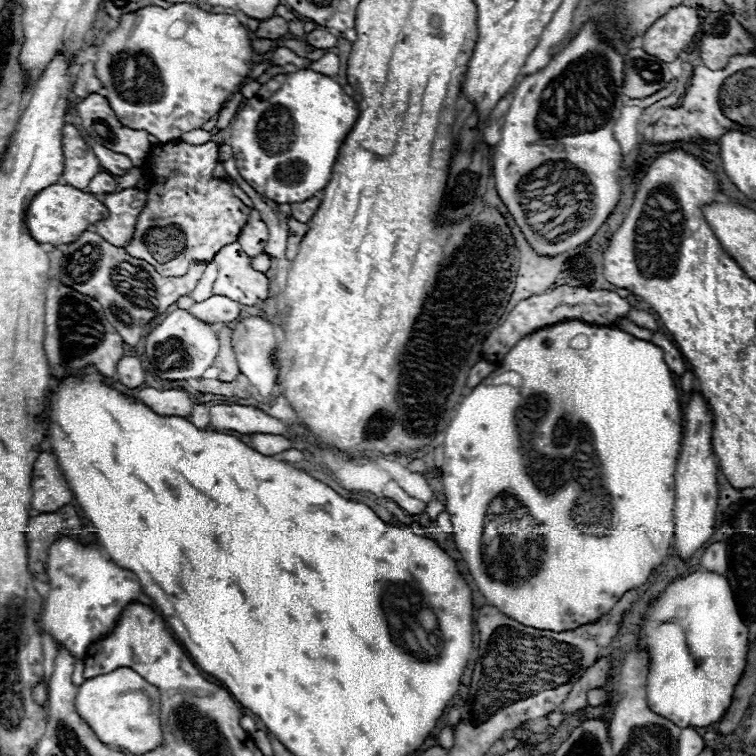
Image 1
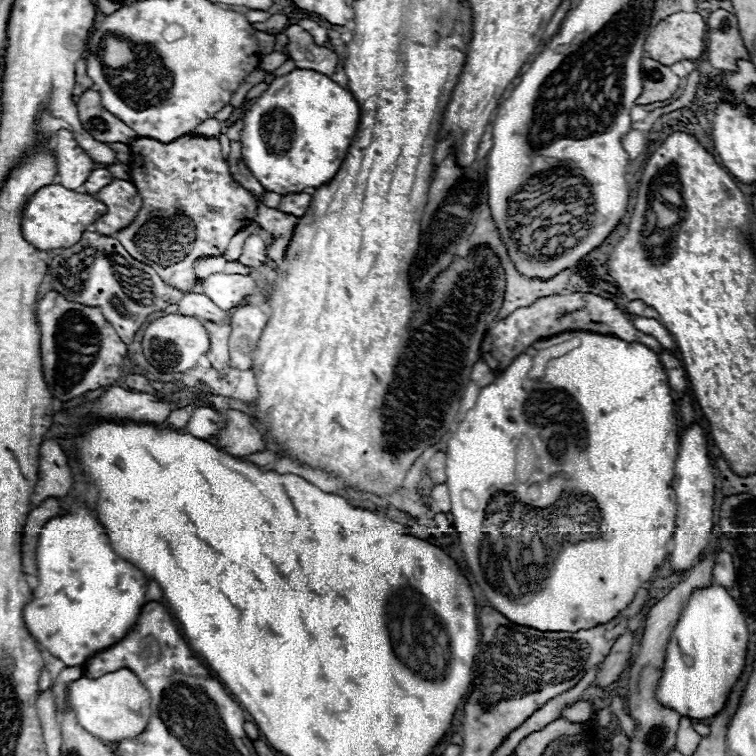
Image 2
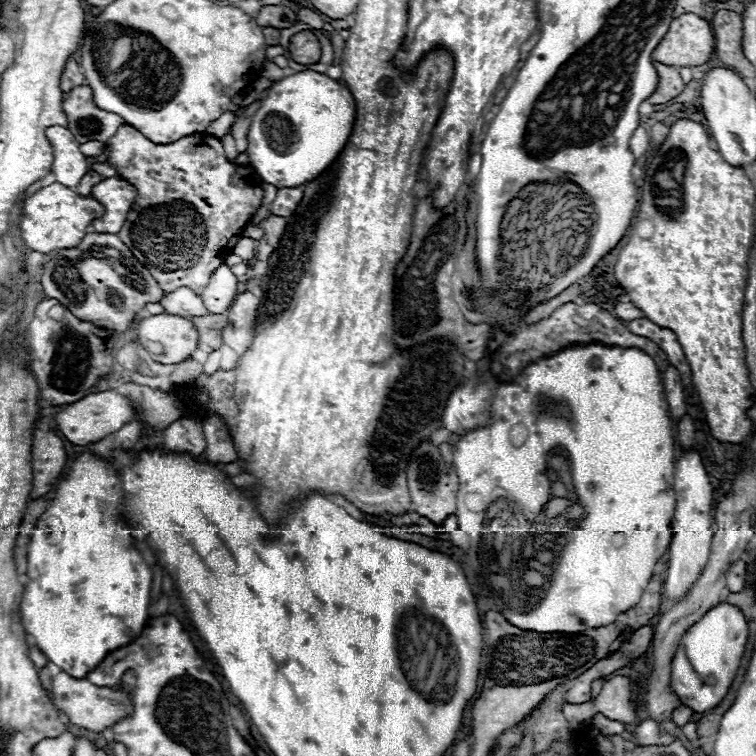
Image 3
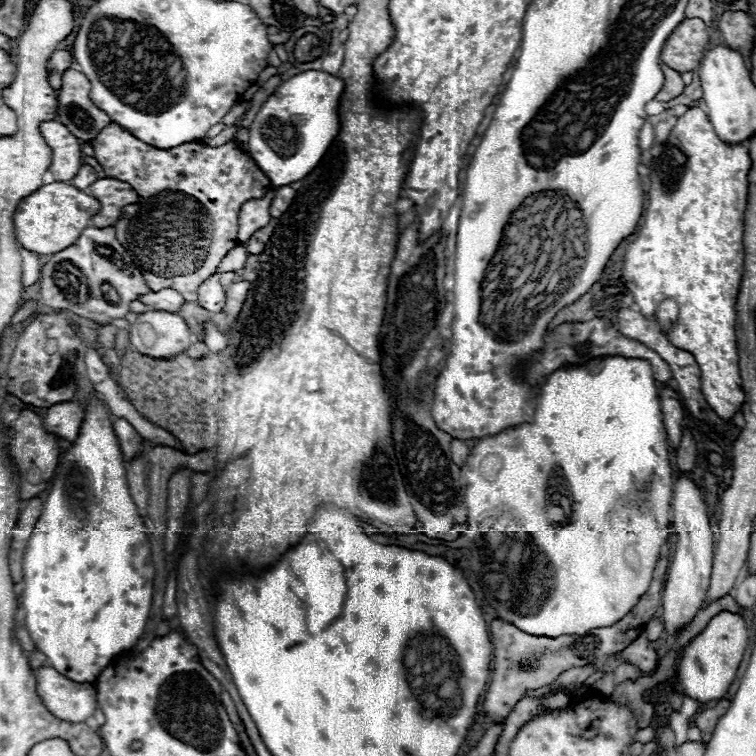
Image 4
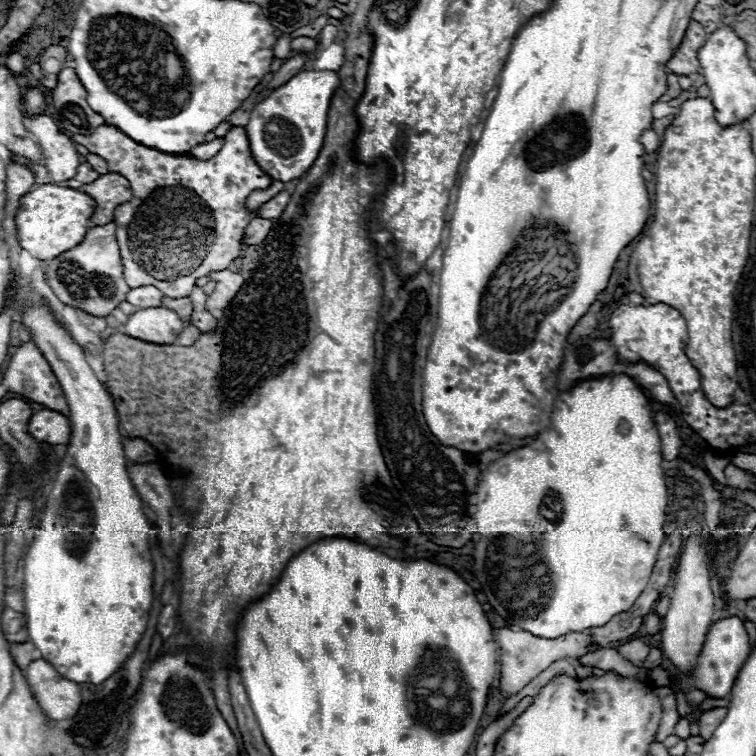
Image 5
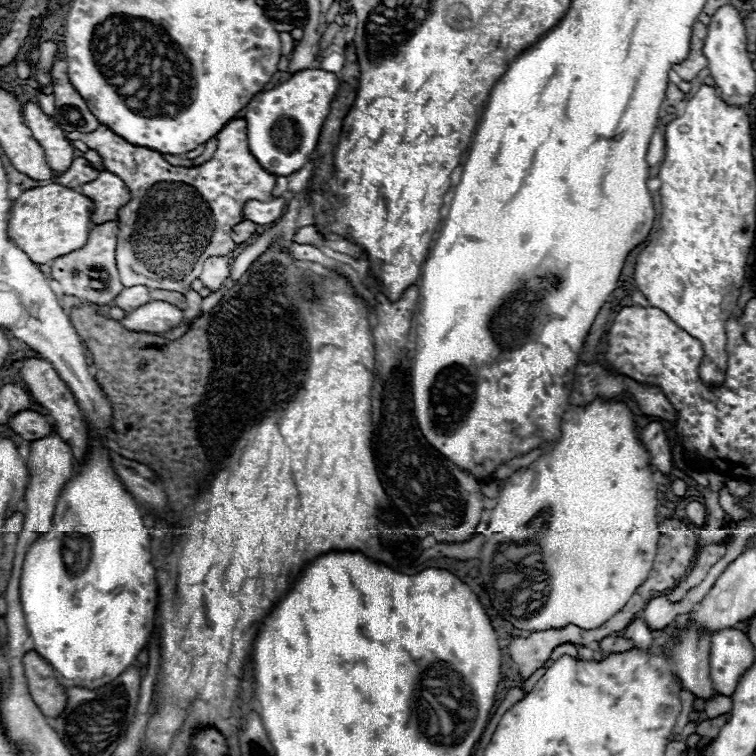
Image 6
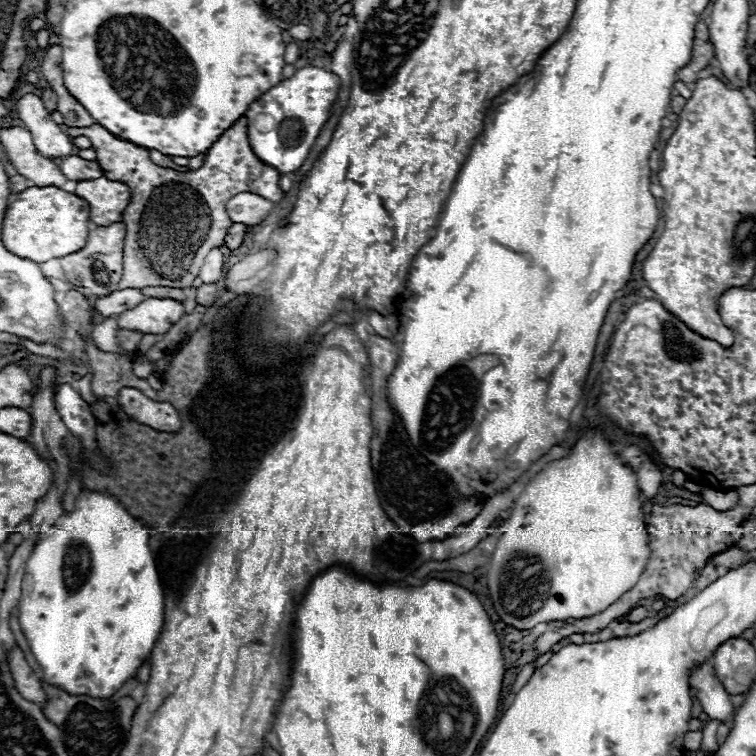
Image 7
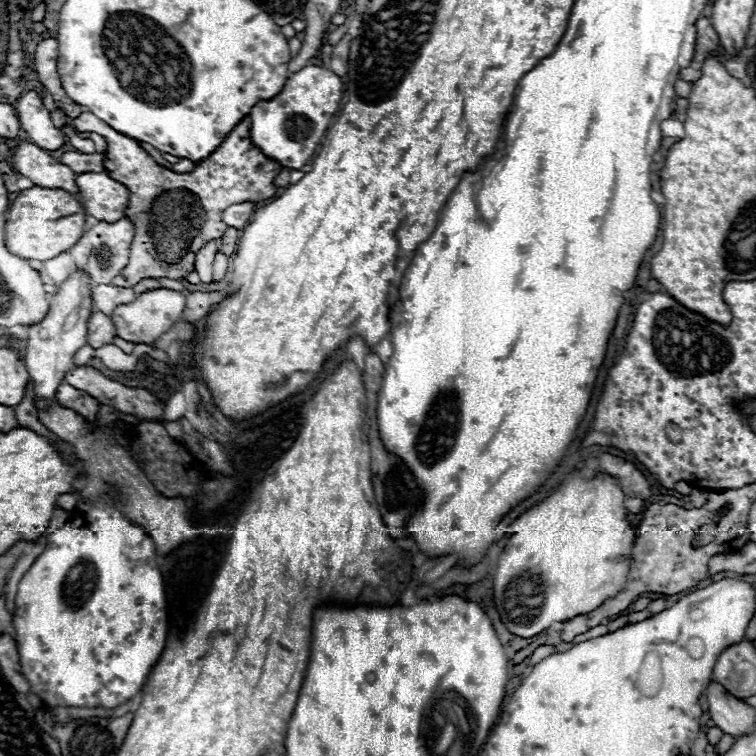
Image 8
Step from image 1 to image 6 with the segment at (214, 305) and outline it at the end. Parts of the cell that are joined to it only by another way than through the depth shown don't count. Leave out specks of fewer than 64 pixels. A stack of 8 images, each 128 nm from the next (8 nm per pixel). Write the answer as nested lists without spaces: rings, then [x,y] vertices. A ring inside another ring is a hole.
[[[132,286],[132,288],[124,288],[118,298],[114,300],[116,306],[120,306],[124,312],[132,312],[134,308],[140,308],[142,304],[148,304],[150,298],[150,288],[146,286]]]

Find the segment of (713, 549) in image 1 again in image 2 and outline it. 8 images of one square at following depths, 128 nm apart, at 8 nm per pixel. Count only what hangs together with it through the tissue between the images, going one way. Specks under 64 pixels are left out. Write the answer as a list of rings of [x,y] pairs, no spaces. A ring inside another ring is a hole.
[[[718,552],[714,568],[712,568],[712,578],[716,584],[728,588],[734,582],[734,566],[732,566],[732,556],[728,552]]]

